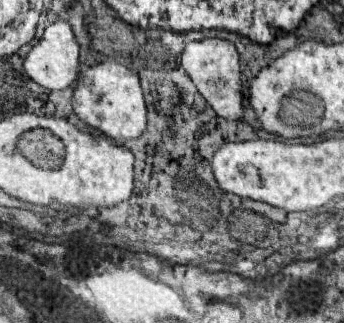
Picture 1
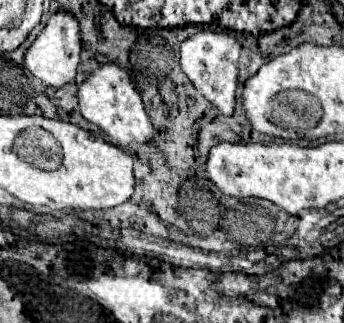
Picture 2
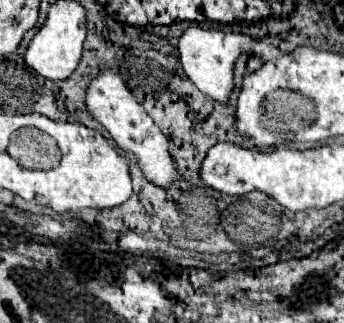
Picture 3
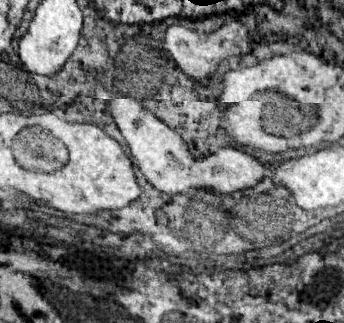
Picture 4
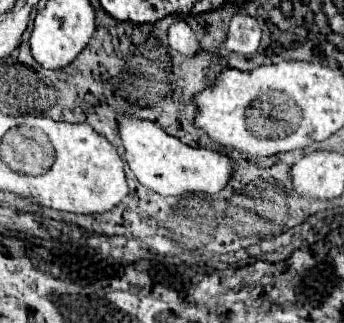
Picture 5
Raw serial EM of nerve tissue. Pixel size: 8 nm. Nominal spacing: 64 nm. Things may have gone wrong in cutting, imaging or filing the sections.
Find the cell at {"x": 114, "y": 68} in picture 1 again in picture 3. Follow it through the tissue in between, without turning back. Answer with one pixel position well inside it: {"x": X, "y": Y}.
{"x": 109, "y": 101}

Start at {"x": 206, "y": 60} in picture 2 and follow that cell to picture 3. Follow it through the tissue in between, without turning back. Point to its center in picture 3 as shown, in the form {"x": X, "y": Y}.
{"x": 207, "y": 57}

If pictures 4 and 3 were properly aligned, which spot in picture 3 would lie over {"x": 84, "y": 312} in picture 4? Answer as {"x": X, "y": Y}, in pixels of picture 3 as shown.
{"x": 75, "y": 312}

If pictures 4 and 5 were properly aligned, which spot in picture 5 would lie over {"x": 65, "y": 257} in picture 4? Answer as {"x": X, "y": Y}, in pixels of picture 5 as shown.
{"x": 56, "y": 257}

